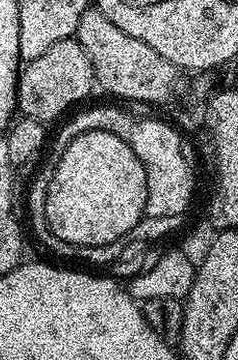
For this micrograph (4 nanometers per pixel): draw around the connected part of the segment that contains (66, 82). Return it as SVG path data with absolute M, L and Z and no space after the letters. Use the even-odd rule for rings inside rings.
M70 39L63 43L55 43L55 47L43 51L39 59L28 62L20 70L17 78L17 109L20 116L52 123L56 117L64 118L70 110L80 106L80 101L92 89L95 89L95 78L91 59L87 59L81 44L75 39Z

